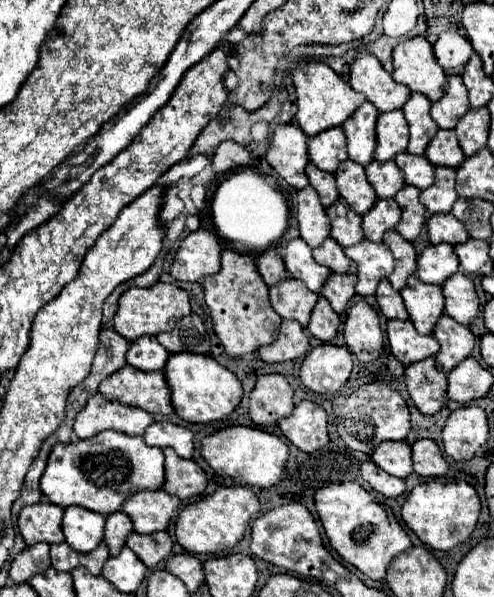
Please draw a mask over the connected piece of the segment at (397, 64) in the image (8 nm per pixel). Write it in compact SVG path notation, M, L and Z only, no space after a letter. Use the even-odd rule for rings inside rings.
M412 37L398 43L392 51L392 63L394 81L426 95L430 101L438 101L440 95L444 95L448 77L436 63L432 45L424 37Z

